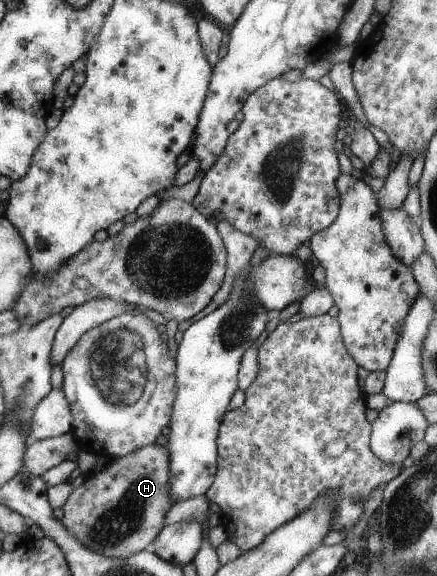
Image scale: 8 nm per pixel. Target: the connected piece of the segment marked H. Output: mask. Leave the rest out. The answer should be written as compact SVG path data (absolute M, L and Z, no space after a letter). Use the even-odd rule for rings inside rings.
M156 443L136 449L123 457L108 458L99 472L85 476L78 488L72 488L64 505L58 509L62 526L92 552L107 557L126 558L149 549L155 536L164 528L165 514L172 506L169 495L169 454L166 447Z

